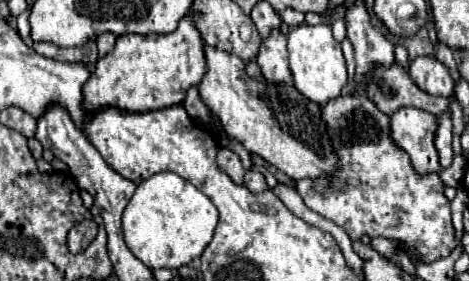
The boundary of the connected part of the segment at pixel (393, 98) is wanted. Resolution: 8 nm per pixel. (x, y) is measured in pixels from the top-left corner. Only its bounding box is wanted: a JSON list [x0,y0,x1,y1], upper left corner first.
[365,61,449,115]

